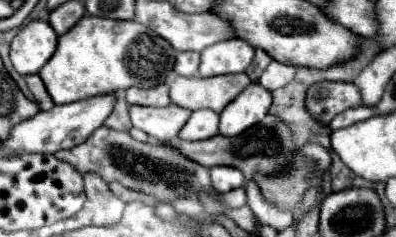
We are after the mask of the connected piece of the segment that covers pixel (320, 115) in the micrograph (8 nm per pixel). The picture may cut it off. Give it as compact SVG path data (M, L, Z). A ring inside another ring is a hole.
M319 82L307 90L307 108L319 122L329 124L333 116L361 104L361 94L351 82Z

